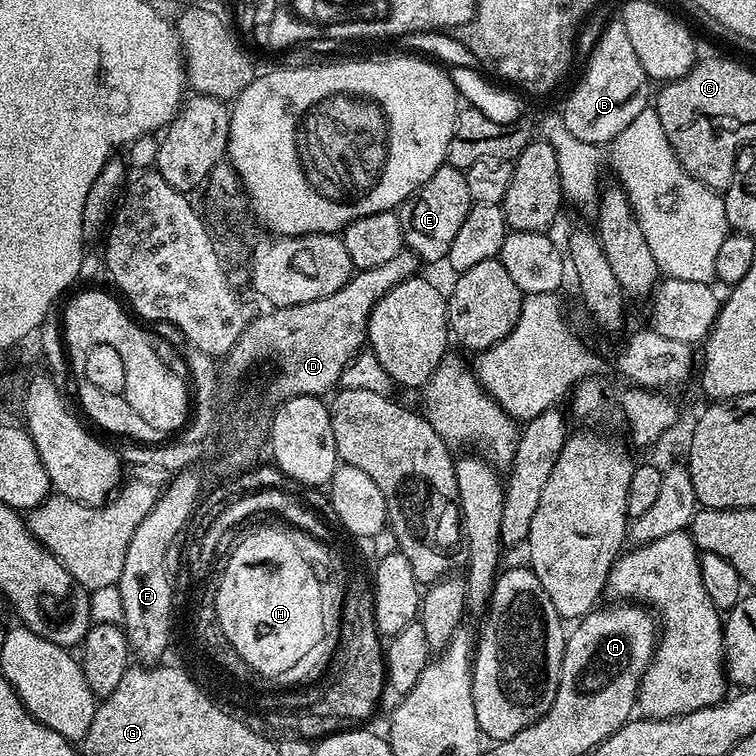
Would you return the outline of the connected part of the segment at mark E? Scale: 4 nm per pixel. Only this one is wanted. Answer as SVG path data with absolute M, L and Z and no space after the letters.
M445 163L409 200L404 201L398 209L402 222L402 234L407 251L412 252L421 262L428 260L436 264L445 259L454 243L454 237L466 222L466 214L470 214L473 203L470 198L470 189L466 186L463 168L455 168L453 164Z

